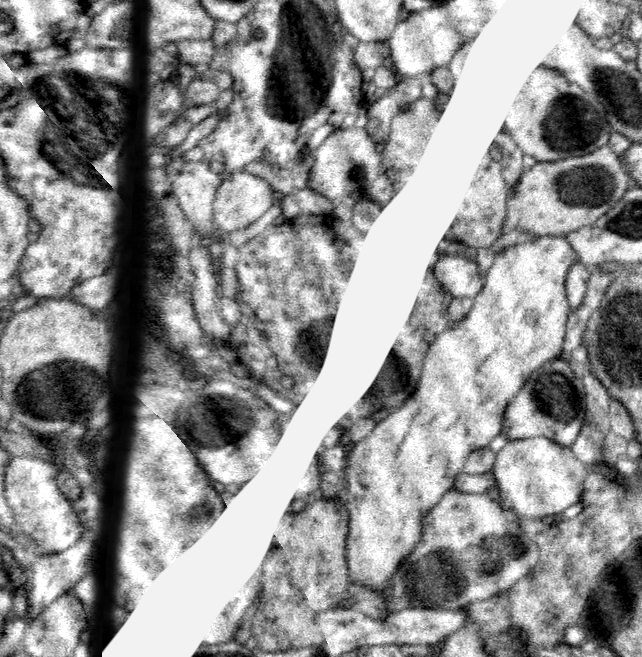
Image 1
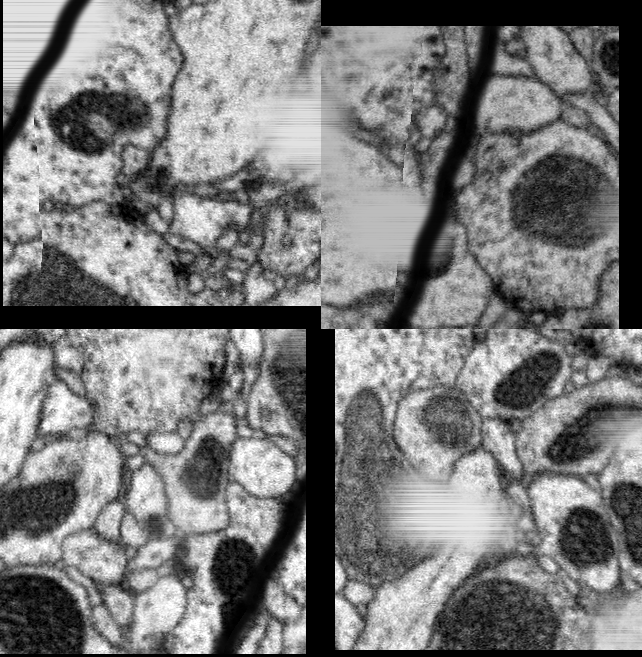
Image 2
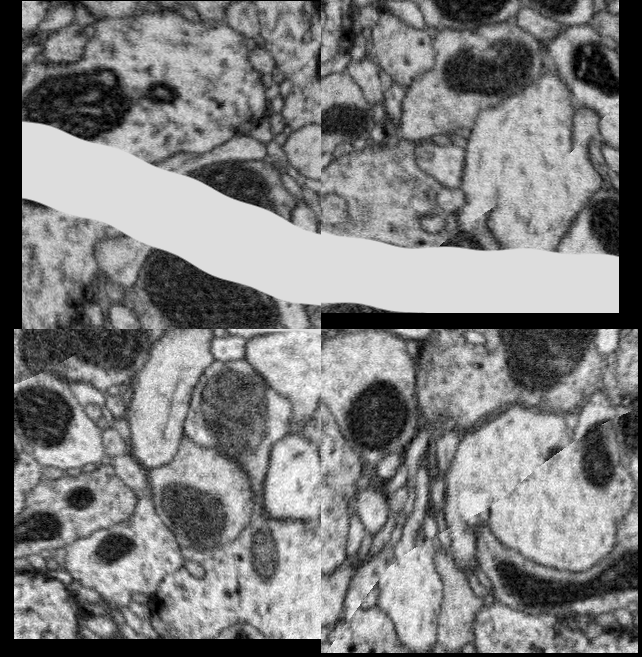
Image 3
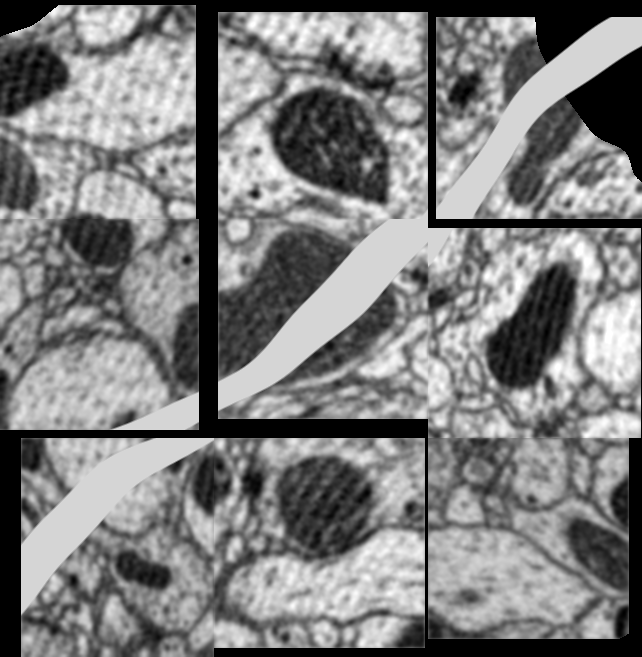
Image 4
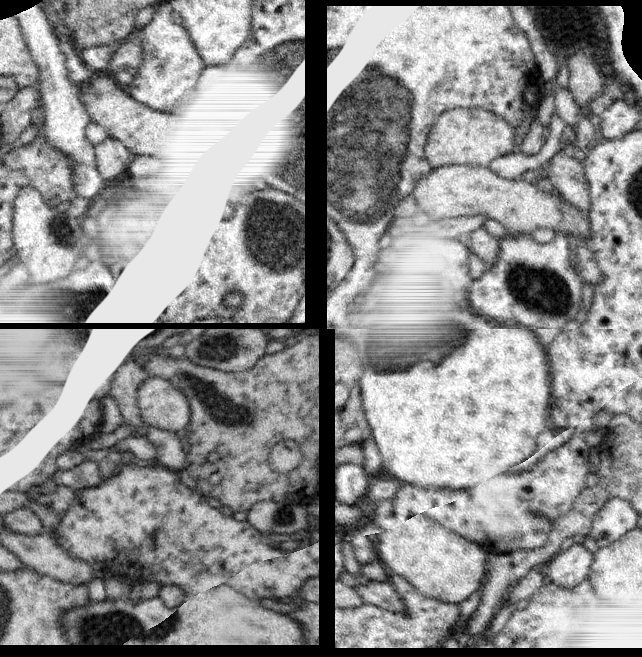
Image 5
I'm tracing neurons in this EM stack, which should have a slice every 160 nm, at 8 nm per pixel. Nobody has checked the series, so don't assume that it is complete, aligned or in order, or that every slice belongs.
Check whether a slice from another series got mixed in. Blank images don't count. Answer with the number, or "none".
none

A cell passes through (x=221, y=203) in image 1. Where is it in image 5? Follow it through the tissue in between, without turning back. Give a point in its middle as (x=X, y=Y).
(x=164, y=406)

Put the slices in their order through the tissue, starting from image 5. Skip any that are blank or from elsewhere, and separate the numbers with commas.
5, 2, 3, 4, 1

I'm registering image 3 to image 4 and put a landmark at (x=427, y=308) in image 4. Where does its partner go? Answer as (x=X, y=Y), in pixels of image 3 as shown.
(x=265, y=143)

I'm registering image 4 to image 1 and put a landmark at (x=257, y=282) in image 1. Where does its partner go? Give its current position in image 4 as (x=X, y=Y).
(x=371, y=409)

